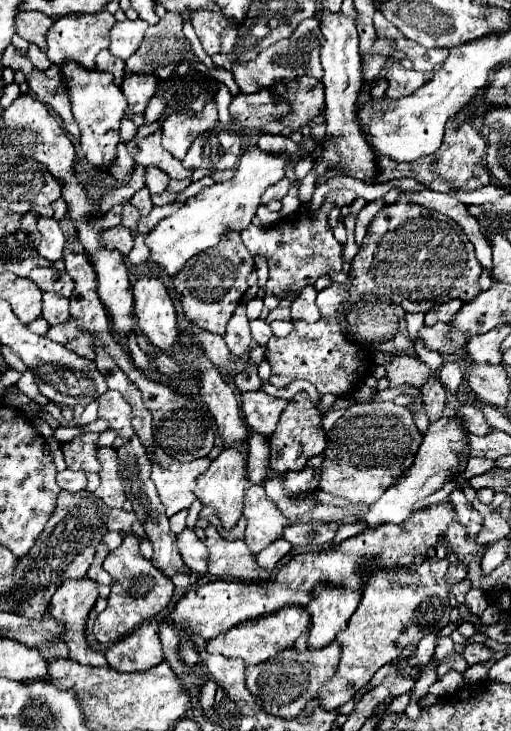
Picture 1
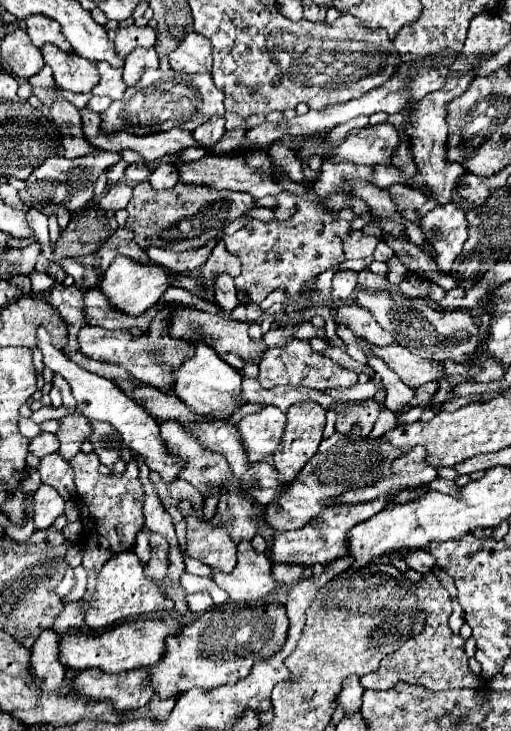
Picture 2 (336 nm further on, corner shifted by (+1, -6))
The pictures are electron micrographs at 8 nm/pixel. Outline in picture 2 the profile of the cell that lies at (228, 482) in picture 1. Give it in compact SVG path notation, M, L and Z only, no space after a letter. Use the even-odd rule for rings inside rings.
M188 510L188 514L184 512L188 530L186 530L186 550L184 554L190 558L196 558L200 562L204 562L210 568L218 568L222 572L232 572L234 564L236 564L236 544L230 540L226 528L222 526L214 526L214 520L204 520L198 518L194 512Z

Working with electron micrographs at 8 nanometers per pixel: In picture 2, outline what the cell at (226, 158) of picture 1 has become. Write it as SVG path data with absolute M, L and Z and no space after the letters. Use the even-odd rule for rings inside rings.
M212 116L210 120L206 120L206 124L202 124L202 128L194 130L194 138L204 144L216 144L224 134L224 116Z

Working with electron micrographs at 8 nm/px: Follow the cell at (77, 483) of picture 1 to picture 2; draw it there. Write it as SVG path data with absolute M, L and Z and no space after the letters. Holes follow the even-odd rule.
M42 484L42 486L36 490L36 494L34 494L32 520L34 520L36 530L50 528L52 522L64 512L64 504L66 504L66 502L62 500L62 496L60 496L54 488Z

